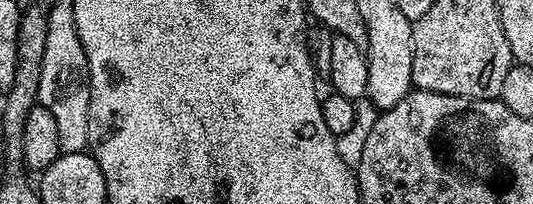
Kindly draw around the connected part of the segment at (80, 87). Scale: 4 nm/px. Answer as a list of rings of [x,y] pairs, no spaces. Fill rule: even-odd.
[[[68,28],[61,33],[49,32],[46,55],[42,63],[42,79],[38,83],[37,102],[54,115],[58,123],[60,147],[66,153],[82,153],[88,149],[88,120],[90,119],[90,79],[88,60],[82,43]]]

